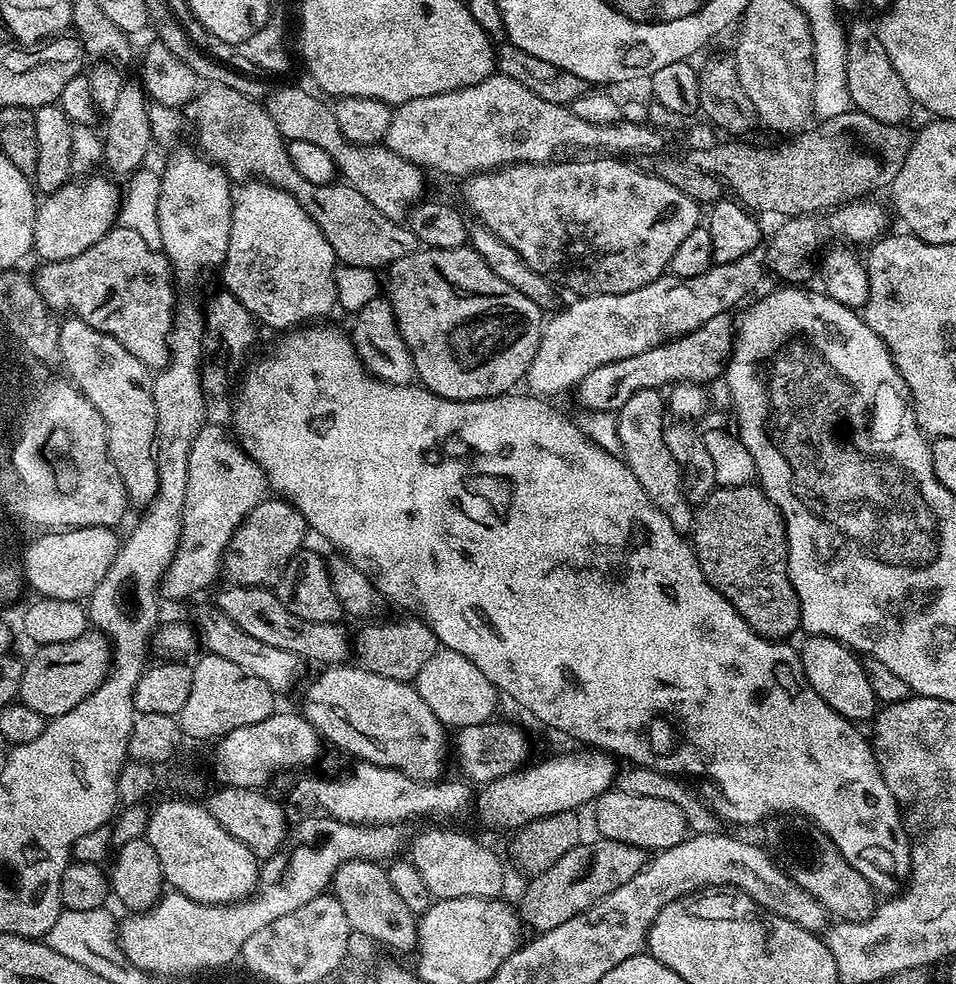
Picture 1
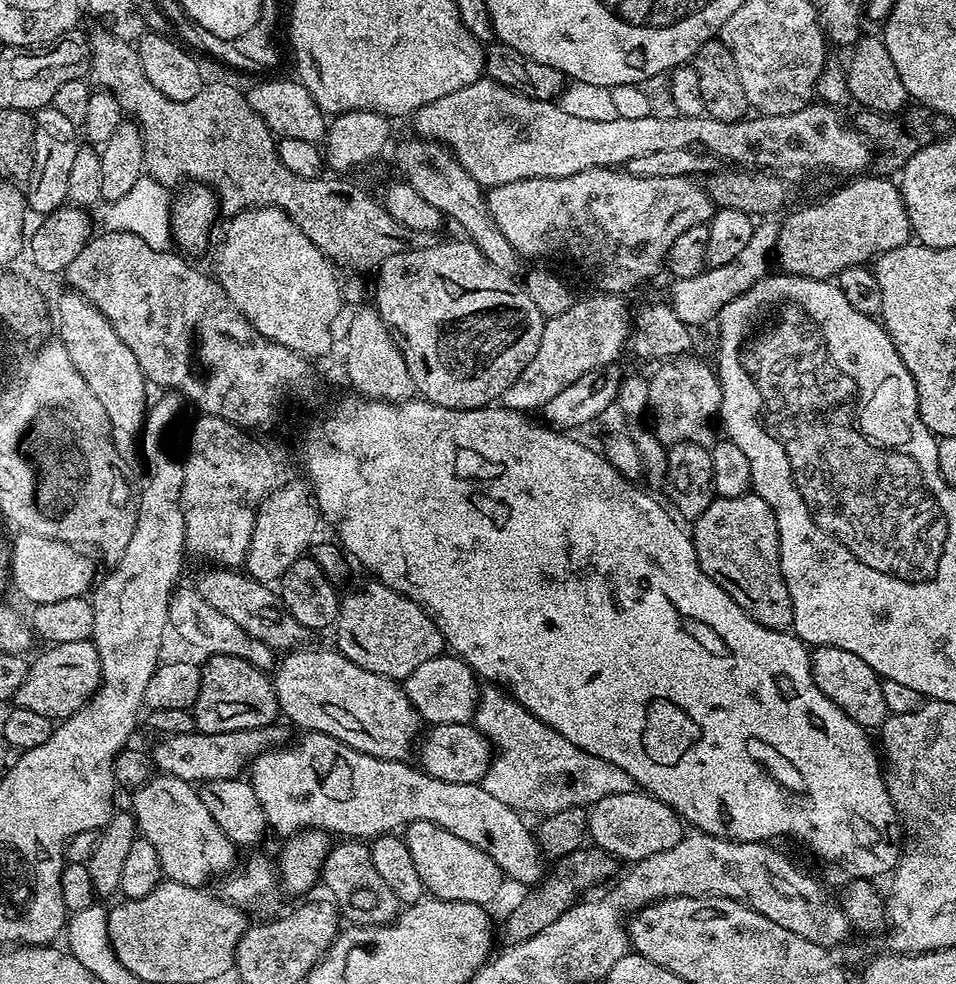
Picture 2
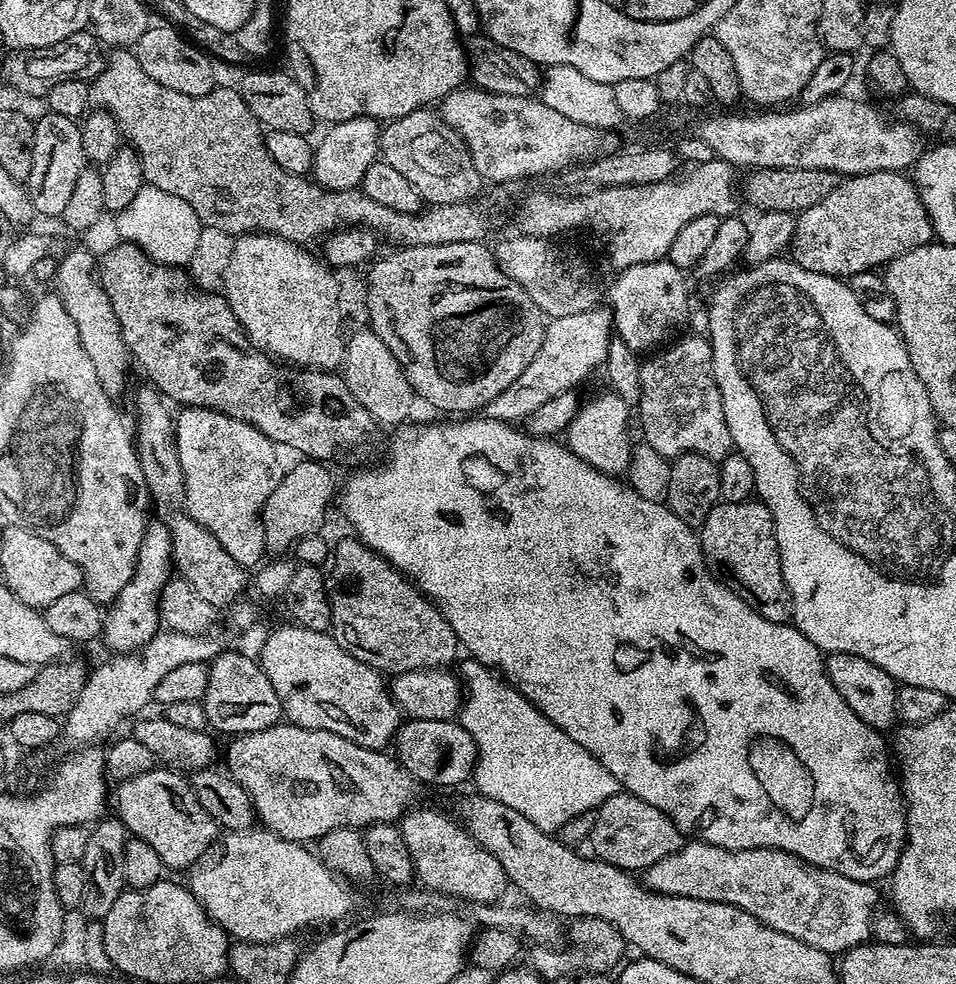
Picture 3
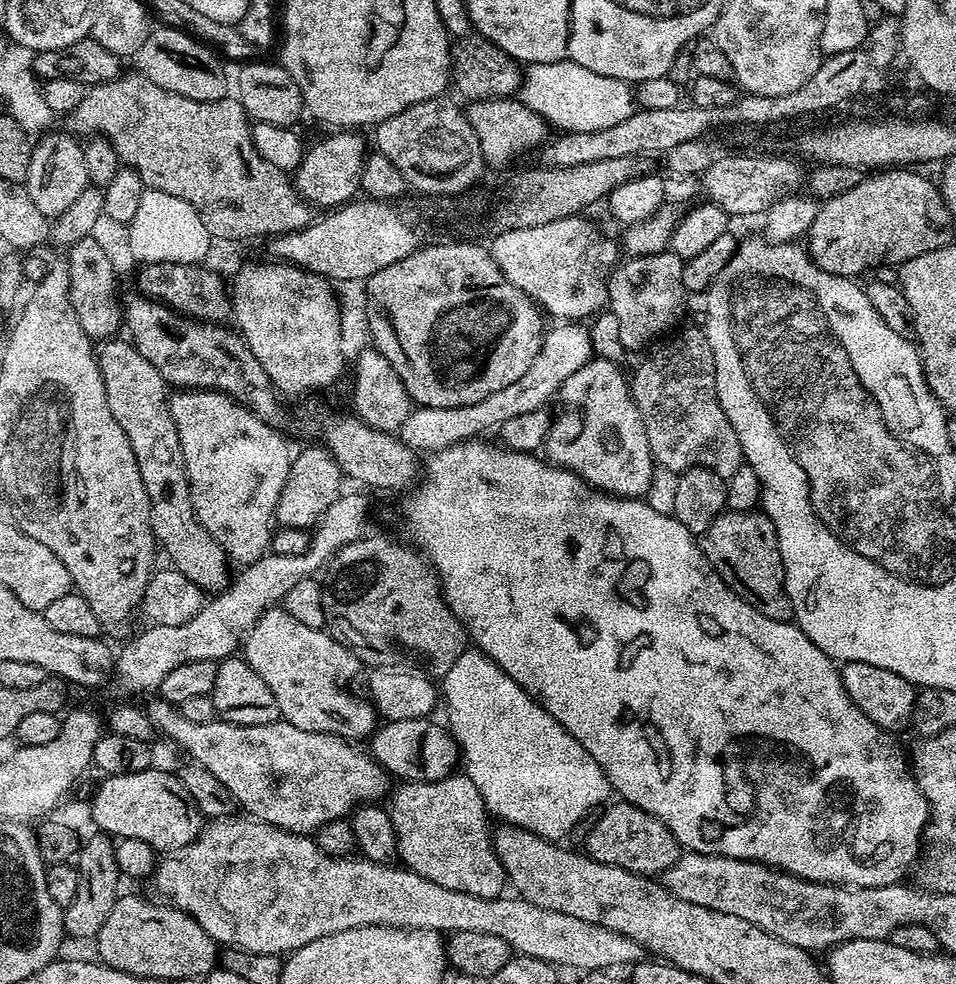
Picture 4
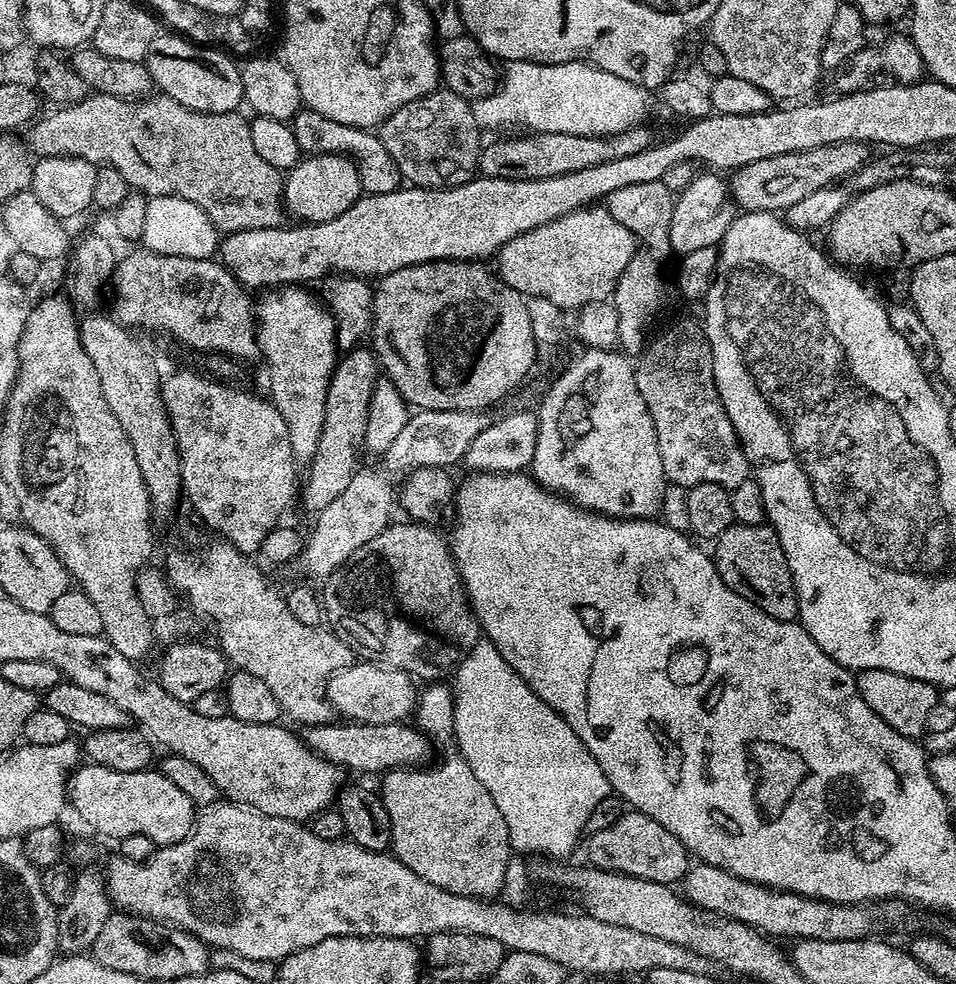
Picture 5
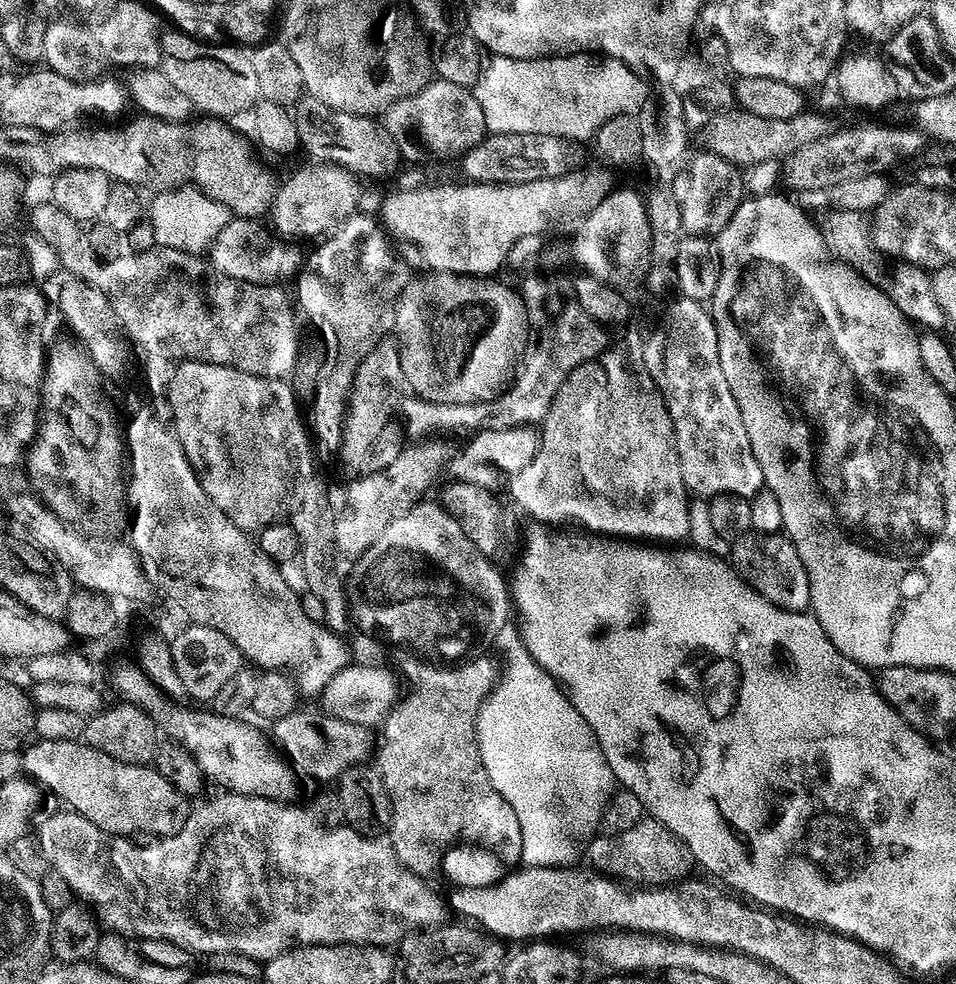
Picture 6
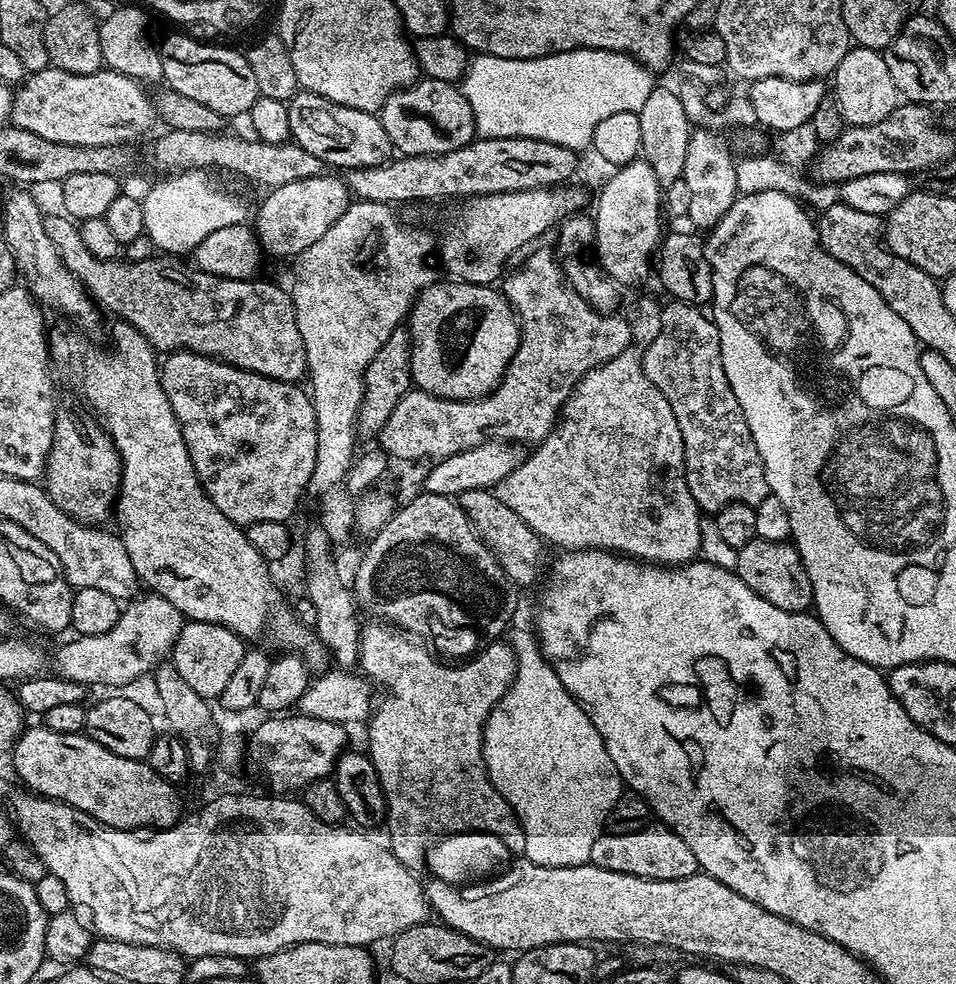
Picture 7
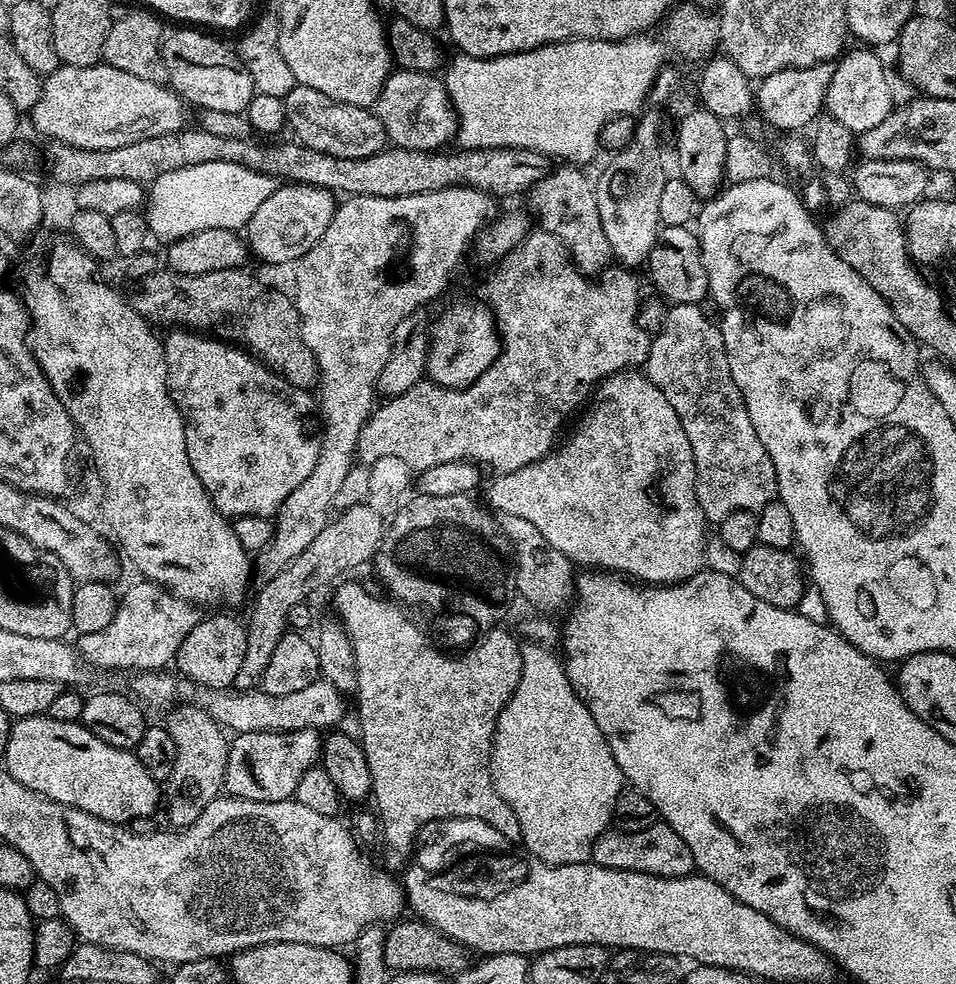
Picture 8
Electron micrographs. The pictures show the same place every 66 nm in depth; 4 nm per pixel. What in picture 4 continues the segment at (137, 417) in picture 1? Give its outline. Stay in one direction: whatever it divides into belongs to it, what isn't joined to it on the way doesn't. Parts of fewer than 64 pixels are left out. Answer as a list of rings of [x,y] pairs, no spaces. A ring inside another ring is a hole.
[[[95,235],[86,236],[69,247],[66,257],[68,293],[71,305],[78,314],[84,333],[93,338],[106,340],[113,337],[123,323],[123,307],[116,294],[116,270],[101,242]]]

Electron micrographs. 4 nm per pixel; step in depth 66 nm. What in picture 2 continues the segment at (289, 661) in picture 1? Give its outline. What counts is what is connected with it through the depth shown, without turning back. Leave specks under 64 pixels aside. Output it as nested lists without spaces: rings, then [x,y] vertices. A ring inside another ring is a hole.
[[[177,587],[168,599],[168,626],[174,633],[177,632],[188,644],[193,644],[196,648],[201,648],[208,656],[233,656],[242,658],[250,662],[250,666],[255,668],[271,669],[274,664],[273,649],[266,646],[266,642],[258,642],[258,638],[250,638],[246,630],[238,626],[238,622],[233,622],[231,618],[226,618],[226,614],[221,614],[198,594],[195,587]]]

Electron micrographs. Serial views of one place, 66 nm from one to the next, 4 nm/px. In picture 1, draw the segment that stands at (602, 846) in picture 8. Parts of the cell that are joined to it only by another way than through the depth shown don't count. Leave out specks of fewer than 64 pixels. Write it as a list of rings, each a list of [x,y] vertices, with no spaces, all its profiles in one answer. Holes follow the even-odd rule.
[[[619,790],[602,793],[594,801],[596,828],[601,837],[614,842],[626,842],[626,846],[638,846],[649,854],[678,846],[688,839],[690,829],[682,810],[666,798],[642,798],[642,794],[626,794]]]

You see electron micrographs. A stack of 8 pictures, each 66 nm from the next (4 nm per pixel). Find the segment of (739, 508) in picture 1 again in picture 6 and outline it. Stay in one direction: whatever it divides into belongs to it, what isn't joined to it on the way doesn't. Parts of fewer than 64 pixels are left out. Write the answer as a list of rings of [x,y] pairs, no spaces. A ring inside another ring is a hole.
[[[749,531],[730,544],[730,565],[736,575],[766,602],[787,612],[804,612],[806,581],[800,560],[788,537],[775,532]]]

